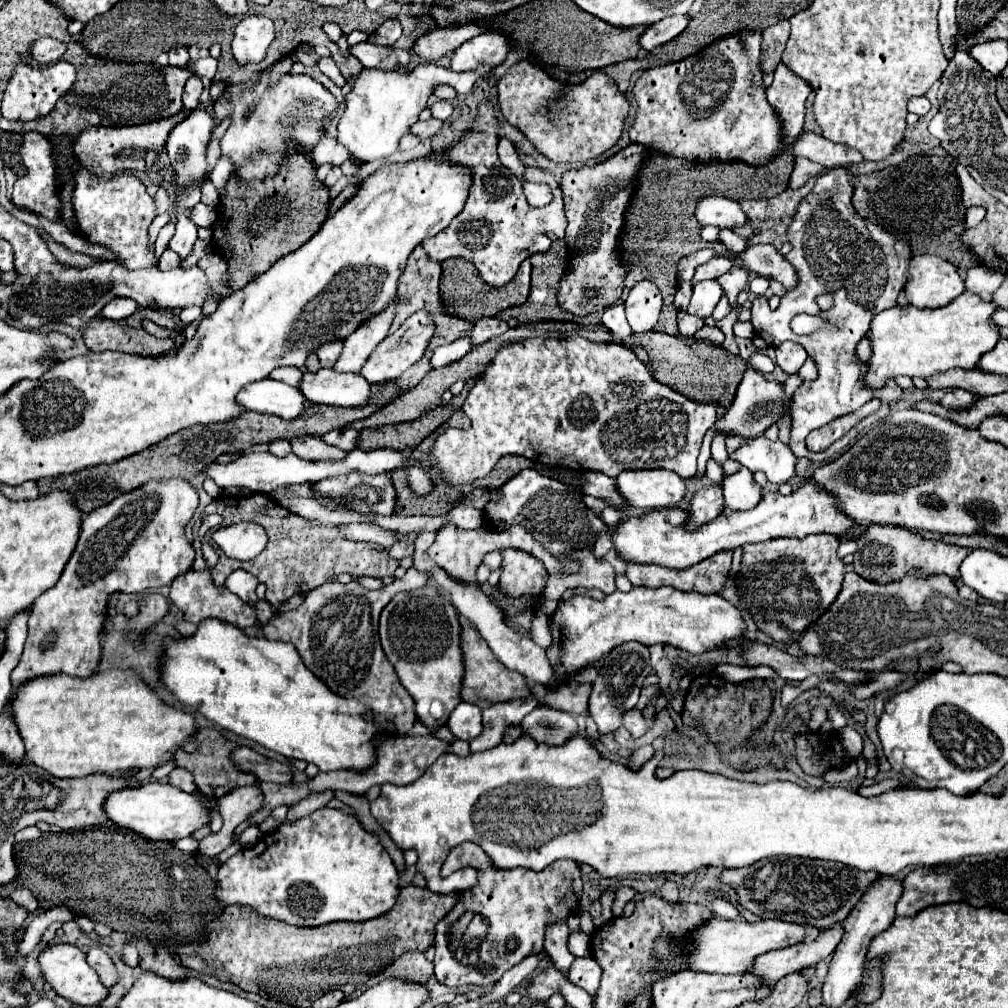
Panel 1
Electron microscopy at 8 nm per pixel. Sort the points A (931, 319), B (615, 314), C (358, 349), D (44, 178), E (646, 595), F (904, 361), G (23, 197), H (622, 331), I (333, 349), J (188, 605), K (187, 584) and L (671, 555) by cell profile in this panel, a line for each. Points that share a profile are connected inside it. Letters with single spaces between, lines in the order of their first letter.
A F
B H
C
D G
E
I
J K
L

